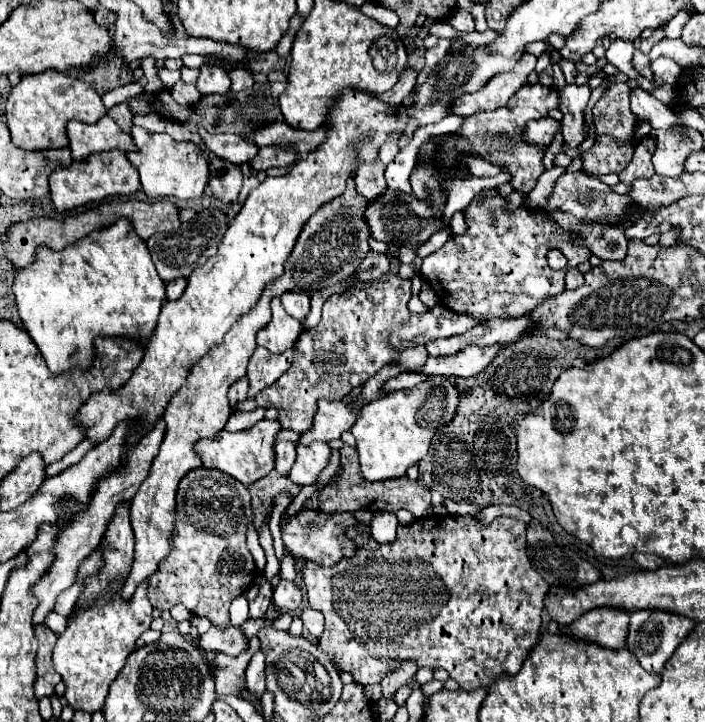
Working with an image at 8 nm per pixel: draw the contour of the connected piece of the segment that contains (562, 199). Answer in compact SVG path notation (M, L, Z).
M583 171L577 173L563 173L557 183L555 189L549 197L549 209L565 209L569 213L573 213L575 217L593 217L595 221L621 221L621 217L625 217L625 213L629 213L629 197L619 195L615 191L611 191L609 185L601 183L595 177L585 175Z

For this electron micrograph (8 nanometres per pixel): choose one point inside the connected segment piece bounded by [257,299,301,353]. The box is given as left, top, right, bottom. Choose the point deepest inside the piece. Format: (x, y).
(280, 333)

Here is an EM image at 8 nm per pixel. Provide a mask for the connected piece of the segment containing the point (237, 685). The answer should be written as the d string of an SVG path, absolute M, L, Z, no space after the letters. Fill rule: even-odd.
M257 637L249 641L249 649L237 657L219 653L213 663L213 675L215 675L215 693L221 695L241 695L245 691L245 671L251 661L251 657L261 649L261 643Z

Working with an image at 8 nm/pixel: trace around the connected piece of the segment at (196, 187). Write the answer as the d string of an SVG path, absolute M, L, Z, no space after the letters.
M131 125L131 135L137 151L129 151L127 159L137 167L141 187L149 199L197 199L203 195L209 179L209 163L195 143L177 143L167 133L149 133L137 125Z

